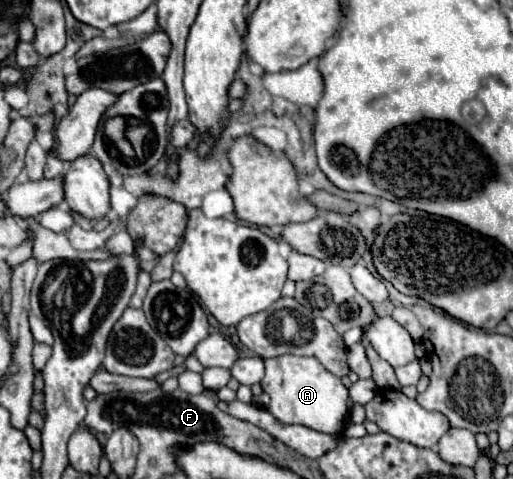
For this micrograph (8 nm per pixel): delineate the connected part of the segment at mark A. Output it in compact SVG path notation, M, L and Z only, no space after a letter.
M277 355L263 359L265 377L261 381L263 391L271 397L269 413L285 425L305 425L309 429L341 437L347 425L347 397L349 391L343 387L339 377L329 373L315 357Z

